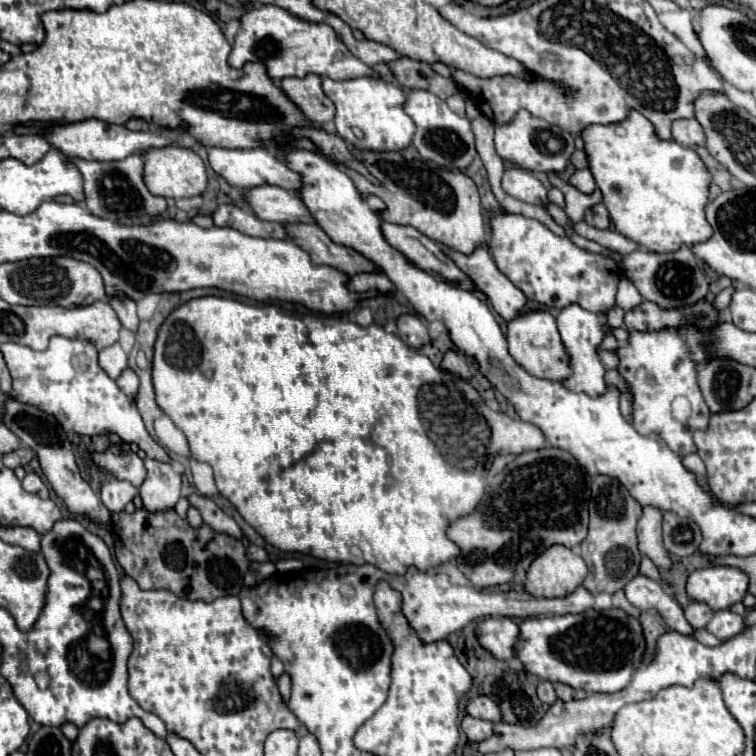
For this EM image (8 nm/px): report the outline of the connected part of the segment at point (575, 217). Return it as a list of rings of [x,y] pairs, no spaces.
[[[548,174],[548,176],[550,176],[552,186],[556,186],[556,188],[562,190],[562,194],[564,194],[564,198],[566,198],[566,208],[564,208],[564,212],[566,212],[566,216],[568,216],[572,222],[582,220],[586,208],[602,202],[602,192],[600,192],[598,188],[596,188],[592,194],[584,194],[584,192],[580,192],[578,188],[574,188],[570,182],[560,180],[558,174]]]

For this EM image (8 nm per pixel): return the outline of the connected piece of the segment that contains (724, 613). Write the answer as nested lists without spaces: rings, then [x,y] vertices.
[[[718,610],[706,626],[706,630],[720,640],[732,638],[732,636],[740,634],[744,628],[746,628],[744,618],[740,618],[738,614],[730,612],[730,610]]]

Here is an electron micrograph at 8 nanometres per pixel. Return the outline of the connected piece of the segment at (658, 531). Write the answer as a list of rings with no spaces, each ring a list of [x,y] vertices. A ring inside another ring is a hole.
[[[644,508],[636,528],[638,550],[648,556],[658,570],[672,570],[672,558],[662,542],[662,512],[658,508]]]

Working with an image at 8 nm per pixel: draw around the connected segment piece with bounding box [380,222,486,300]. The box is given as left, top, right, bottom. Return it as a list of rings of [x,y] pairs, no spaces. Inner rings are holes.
[[[384,222],[380,228],[382,228],[386,242],[390,246],[394,246],[396,250],[400,250],[418,268],[422,268],[426,272],[438,272],[438,276],[442,276],[448,282],[450,280],[462,280],[462,284],[458,284],[460,288],[470,290],[478,298],[486,300],[486,296],[480,290],[476,290],[472,280],[464,272],[460,272],[460,268],[456,268],[456,264],[450,258],[446,258],[442,254],[438,242],[430,240],[428,236],[424,236],[422,232],[418,232],[412,226],[400,226],[400,224]]]

